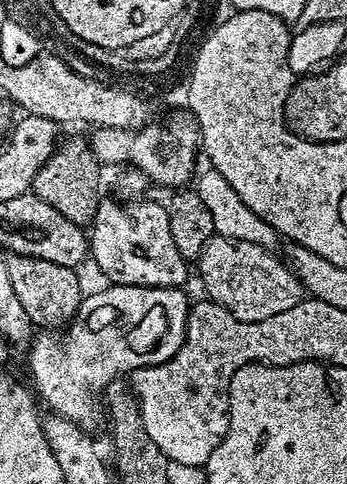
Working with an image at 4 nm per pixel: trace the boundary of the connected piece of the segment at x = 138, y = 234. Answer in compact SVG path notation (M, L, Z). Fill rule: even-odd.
M102 205L91 227L91 255L110 275L112 282L126 287L164 287L181 289L189 279L190 264L175 247L171 237L169 213L164 206L146 206L141 223L130 222L122 215L115 215L118 206Z

